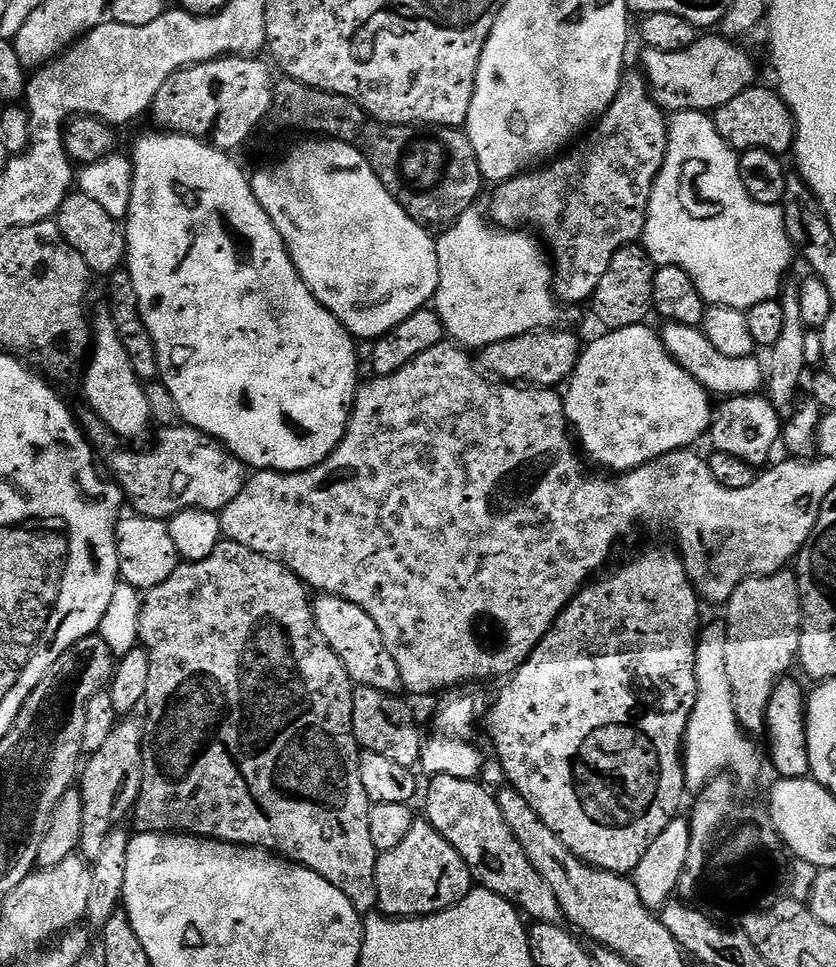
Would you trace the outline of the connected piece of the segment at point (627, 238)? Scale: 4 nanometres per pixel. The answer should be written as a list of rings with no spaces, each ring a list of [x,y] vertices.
[[[625,71],[614,102],[575,147],[547,166],[495,185],[492,212],[490,208],[491,223],[501,230],[535,230],[539,233],[539,239],[546,245],[554,265],[556,299],[561,305],[587,305],[598,290],[598,282],[602,282],[602,274],[610,270],[614,254],[643,237],[650,194],[668,149],[668,122],[664,109],[653,102],[643,75],[639,71]]]

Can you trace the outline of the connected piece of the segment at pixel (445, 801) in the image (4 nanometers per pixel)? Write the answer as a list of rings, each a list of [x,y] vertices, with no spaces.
[[[434,776],[427,783],[426,791],[423,793],[423,796],[425,795],[425,813],[423,812],[423,815],[428,823],[434,826],[434,830],[438,830],[438,834],[442,834],[442,838],[446,838],[446,842],[450,842],[450,846],[454,846],[454,850],[458,850],[458,854],[462,854],[466,866],[472,872],[473,881],[479,887],[511,900],[517,909],[522,910],[525,917],[533,916],[533,921],[542,924],[556,924],[561,919],[558,898],[554,898],[554,890],[550,890],[550,886],[544,881],[542,874],[538,874],[538,870],[534,870],[534,866],[530,866],[530,858],[526,858],[526,850],[522,850],[522,846],[518,846],[518,838],[514,838],[510,826],[506,826],[506,818],[502,818],[502,810],[498,806],[495,795],[491,791],[488,793],[480,785],[479,779],[467,780],[466,778]]]

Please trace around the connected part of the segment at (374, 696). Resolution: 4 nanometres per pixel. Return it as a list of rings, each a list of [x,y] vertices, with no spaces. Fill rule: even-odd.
[[[357,687],[352,693],[352,733],[363,751],[385,756],[398,766],[415,769],[420,763],[422,735],[411,706],[400,698],[391,692]]]

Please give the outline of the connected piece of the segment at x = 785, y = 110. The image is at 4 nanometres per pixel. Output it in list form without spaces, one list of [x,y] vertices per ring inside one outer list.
[[[775,87],[747,88],[738,98],[730,98],[726,106],[716,109],[714,119],[718,134],[737,153],[746,150],[766,150],[777,154],[791,153],[796,143],[796,120],[792,116],[790,106]]]

